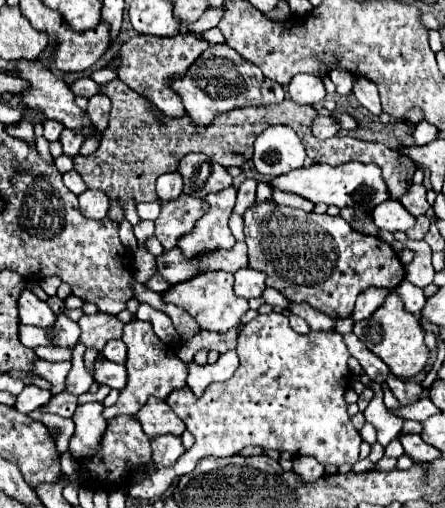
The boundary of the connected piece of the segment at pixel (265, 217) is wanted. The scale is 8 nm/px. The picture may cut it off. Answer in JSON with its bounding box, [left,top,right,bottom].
[243,202,405,320]

